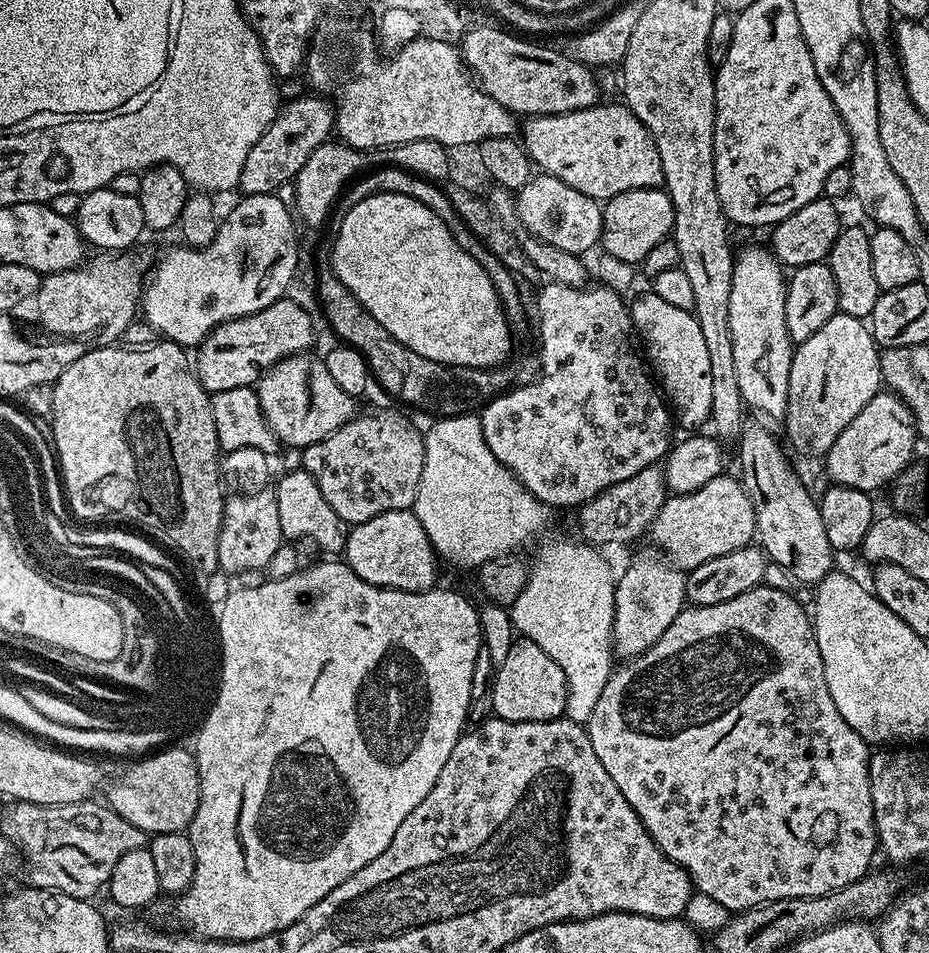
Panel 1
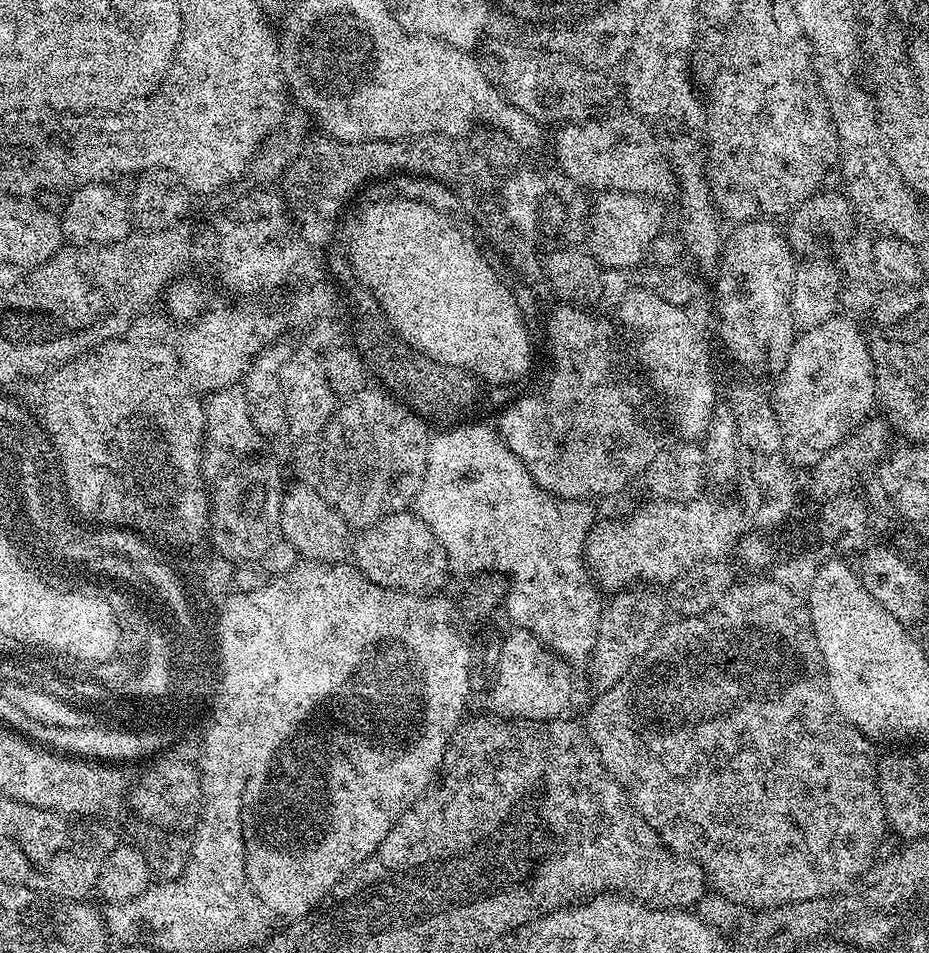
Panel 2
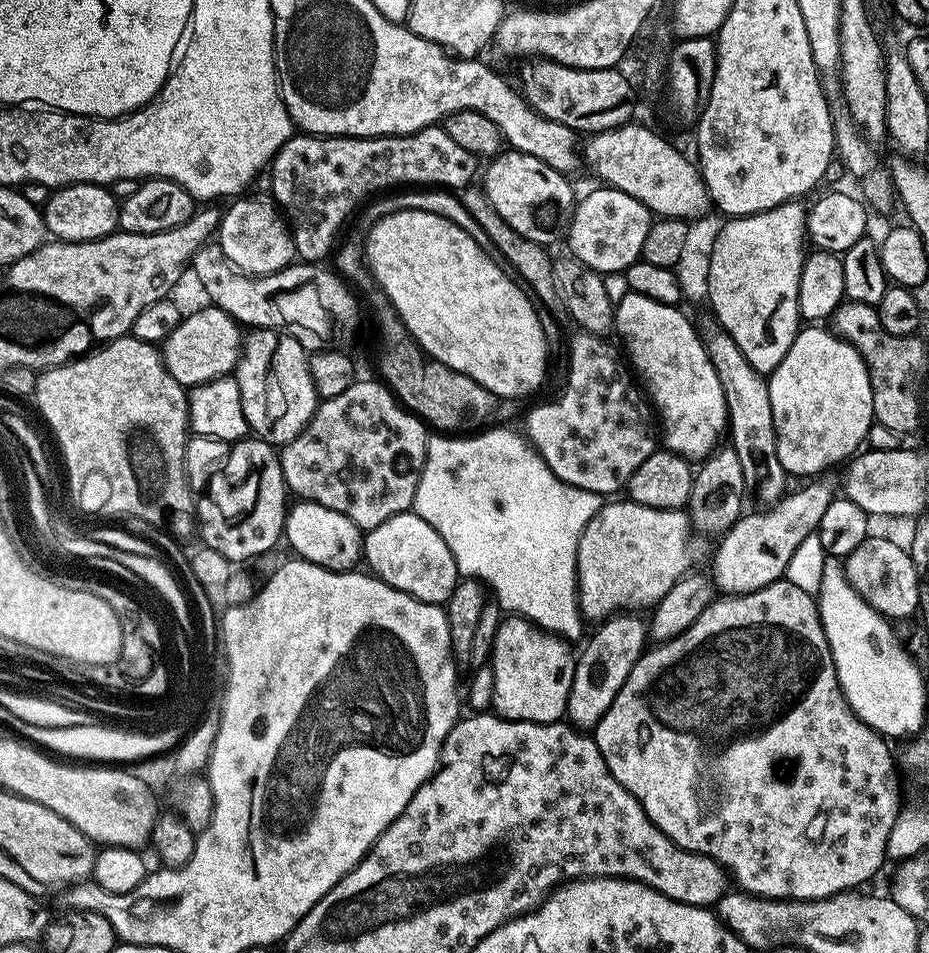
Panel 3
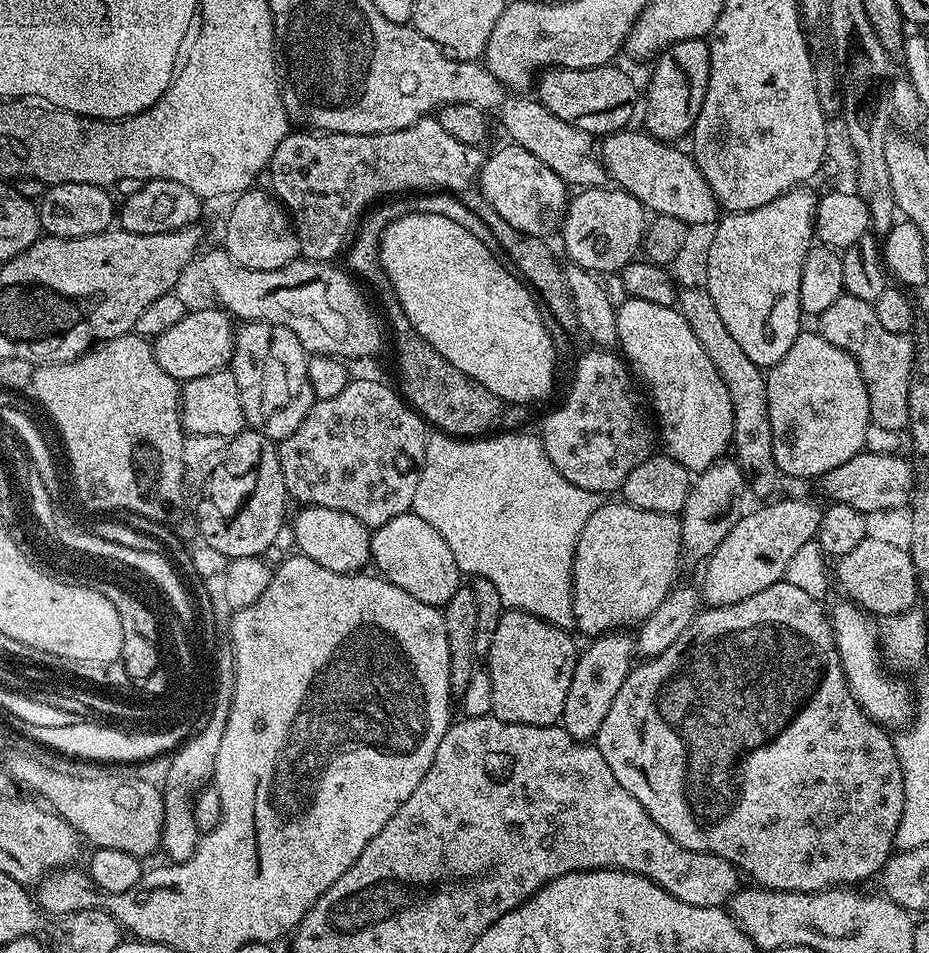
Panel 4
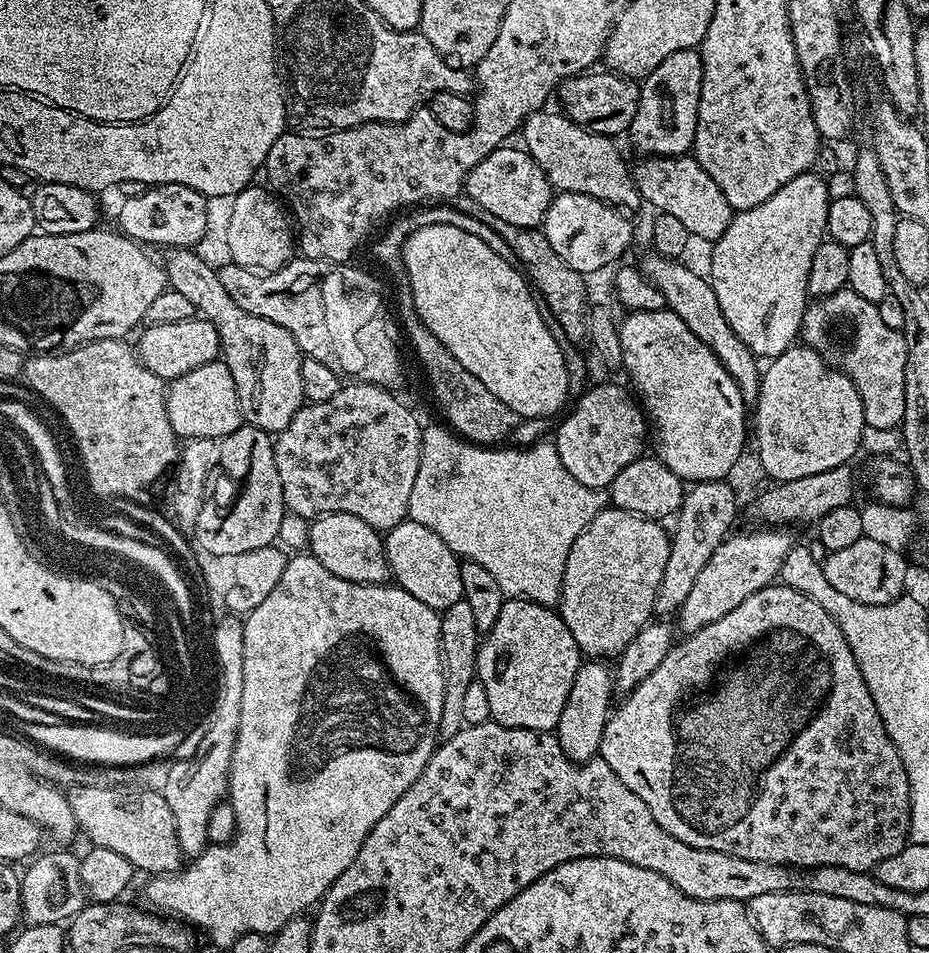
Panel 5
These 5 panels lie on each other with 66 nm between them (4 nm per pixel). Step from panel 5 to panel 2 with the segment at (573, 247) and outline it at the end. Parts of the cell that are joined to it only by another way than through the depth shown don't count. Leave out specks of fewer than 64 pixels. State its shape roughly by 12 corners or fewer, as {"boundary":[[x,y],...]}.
{"boundary":[[606,192],[586,233],[605,269],[646,260],[665,231],[654,196]]}

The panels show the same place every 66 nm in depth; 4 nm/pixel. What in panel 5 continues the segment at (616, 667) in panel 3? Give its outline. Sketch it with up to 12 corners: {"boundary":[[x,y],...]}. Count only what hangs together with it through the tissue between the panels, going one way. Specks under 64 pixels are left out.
{"boundary":[[607,663],[581,665],[554,729],[576,763],[599,753],[614,697]]}

